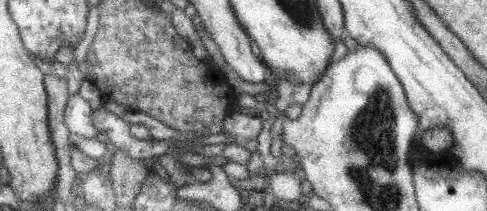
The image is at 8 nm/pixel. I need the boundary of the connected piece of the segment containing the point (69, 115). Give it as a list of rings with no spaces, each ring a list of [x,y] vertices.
[[[78,93],[69,94],[63,112],[63,122],[70,134],[81,138],[101,138],[92,127],[91,108]]]

